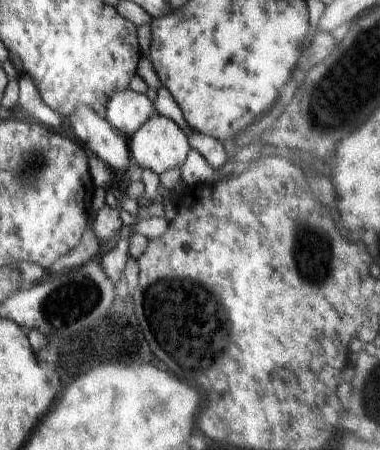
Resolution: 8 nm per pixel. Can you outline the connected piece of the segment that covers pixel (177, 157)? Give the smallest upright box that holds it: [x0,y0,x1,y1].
[128,113,191,175]

